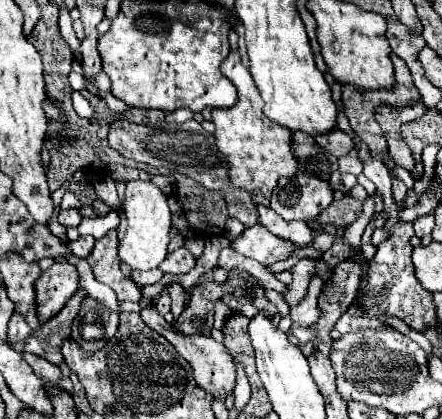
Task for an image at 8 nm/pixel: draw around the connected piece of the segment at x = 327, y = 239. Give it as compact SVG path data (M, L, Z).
M328 233L318 236L309 246L324 253L331 248L336 236Z

